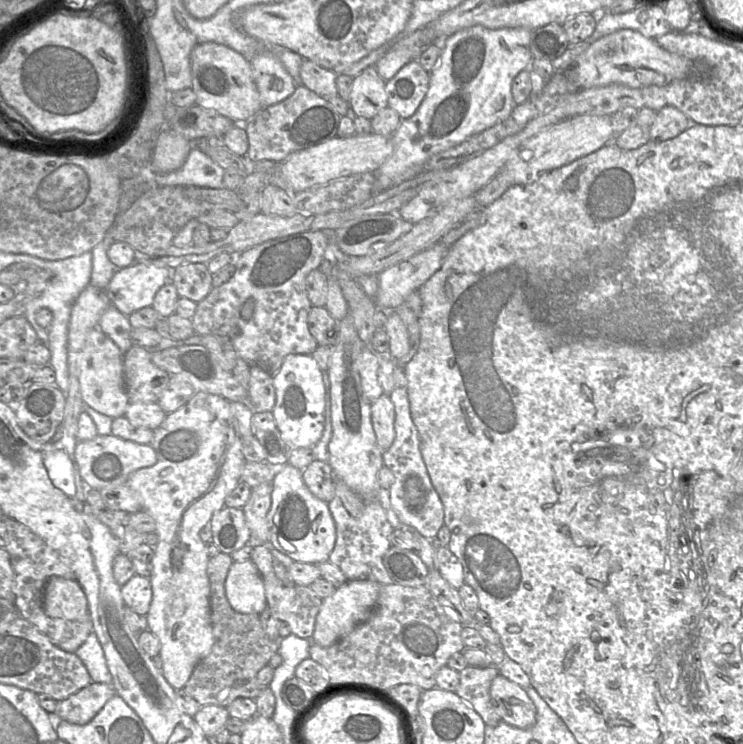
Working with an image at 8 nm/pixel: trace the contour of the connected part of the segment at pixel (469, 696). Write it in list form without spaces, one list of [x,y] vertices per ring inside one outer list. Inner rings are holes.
[[[467,666],[460,672],[460,683],[455,692],[481,716],[488,726],[495,726],[502,721],[490,696],[492,681],[498,675],[500,675],[498,667]]]

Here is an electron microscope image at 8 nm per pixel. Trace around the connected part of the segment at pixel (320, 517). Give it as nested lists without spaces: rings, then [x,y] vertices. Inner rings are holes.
[[[287,463],[272,480],[272,504],[268,515],[269,546],[294,561],[319,564],[327,562],[336,542],[336,525],[328,503],[317,498],[304,482],[302,471]]]

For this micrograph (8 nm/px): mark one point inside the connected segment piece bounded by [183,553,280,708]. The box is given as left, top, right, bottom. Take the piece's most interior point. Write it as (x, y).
(241, 648)

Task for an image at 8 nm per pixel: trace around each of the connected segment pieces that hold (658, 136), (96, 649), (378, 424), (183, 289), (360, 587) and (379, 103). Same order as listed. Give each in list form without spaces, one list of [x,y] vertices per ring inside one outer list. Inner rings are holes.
[[[666,106],[657,111],[656,119],[650,127],[650,139],[651,141],[665,141],[673,139],[692,125],[697,124],[692,124],[692,121],[677,108]]]
[[[93,631],[74,653],[85,665],[92,682],[112,684],[112,675],[104,651]]]
[[[388,395],[371,404],[371,419],[377,445],[385,452],[395,439],[395,407]]]
[[[187,263],[171,269],[171,282],[182,298],[199,303],[212,289],[213,275],[205,263]]]
[[[348,580],[339,586],[333,595],[322,599],[311,642],[322,647],[329,647],[349,634],[372,613],[379,597],[380,587],[380,584],[373,581]]]
[[[374,65],[354,77],[348,103],[357,116],[371,120],[388,107],[385,83]]]

